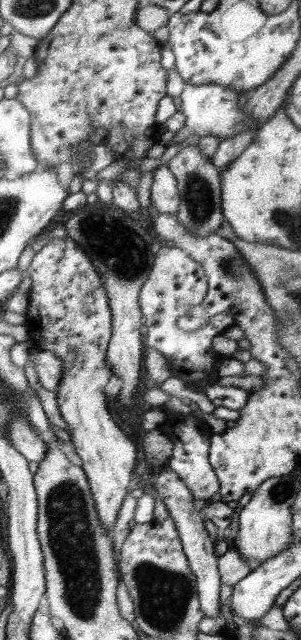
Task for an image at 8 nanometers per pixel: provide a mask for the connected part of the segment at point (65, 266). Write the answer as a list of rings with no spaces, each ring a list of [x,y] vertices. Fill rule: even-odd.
[[[69,236],[66,240],[53,239],[45,244],[40,251],[34,254],[27,272],[32,279],[32,287],[28,292],[29,304],[24,324],[28,328],[29,337],[33,339],[33,347],[50,351],[52,357],[58,356],[63,363],[62,367],[58,369],[62,371],[57,393],[58,409],[62,419],[68,424],[69,435],[76,453],[83,461],[81,468],[87,475],[98,518],[104,525],[104,529],[111,533],[122,501],[129,493],[134,481],[132,471],[138,463],[136,445],[114,422],[110,410],[108,410],[109,396],[104,393],[104,387],[113,374],[106,361],[107,347],[112,333],[112,315],[107,293],[100,273],[96,271],[84,250]]]

